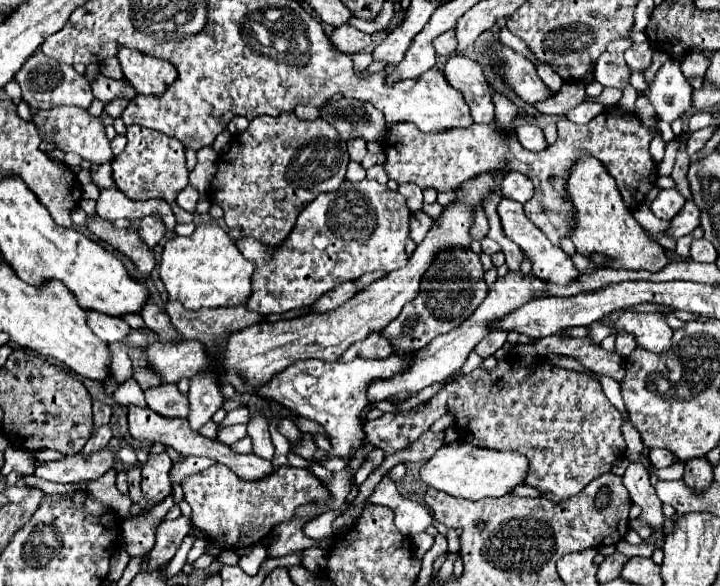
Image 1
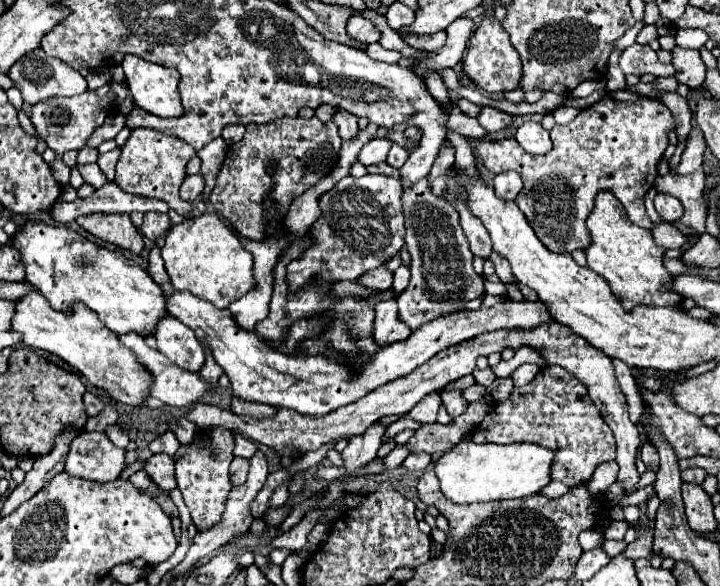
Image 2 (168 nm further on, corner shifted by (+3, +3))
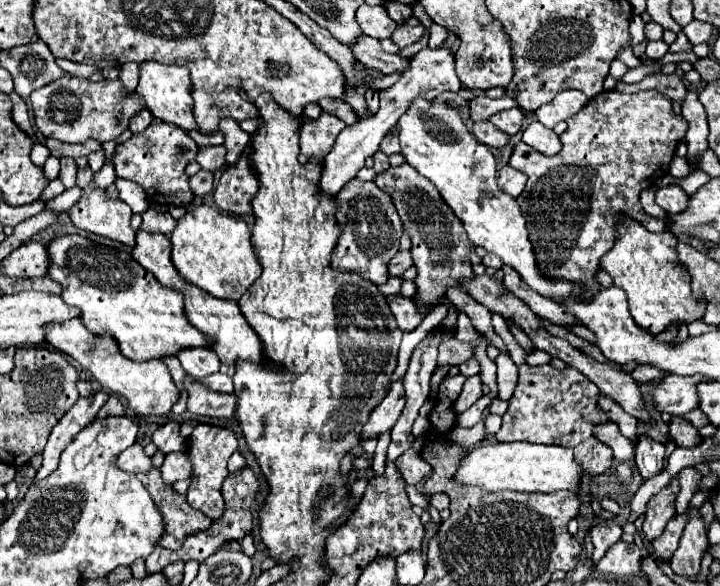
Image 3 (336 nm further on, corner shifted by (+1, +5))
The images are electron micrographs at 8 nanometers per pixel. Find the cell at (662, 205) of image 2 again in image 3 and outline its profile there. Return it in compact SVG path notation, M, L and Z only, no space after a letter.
M680 186L660 188L656 194L656 204L668 214L680 214L680 210L688 208L688 194Z

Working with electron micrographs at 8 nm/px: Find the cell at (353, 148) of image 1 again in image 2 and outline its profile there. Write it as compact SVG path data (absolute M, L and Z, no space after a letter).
M336 108L334 110L334 116L332 116L332 122L340 128L340 138L342 140L352 140L358 132L358 118L356 116L350 116L346 110L342 108Z

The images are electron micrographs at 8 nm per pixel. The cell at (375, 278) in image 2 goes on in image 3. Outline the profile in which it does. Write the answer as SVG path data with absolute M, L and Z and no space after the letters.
M398 252L390 264L388 264L388 272L390 272L390 278L396 278L396 276L402 276L402 272L412 266L412 256L410 252Z

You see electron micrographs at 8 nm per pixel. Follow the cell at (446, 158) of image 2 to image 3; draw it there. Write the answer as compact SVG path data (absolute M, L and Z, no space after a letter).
M482 94L482 96L478 96L478 98L474 98L474 100L470 102L470 106L468 106L468 116L470 116L472 122L488 120L492 114L496 114L496 112L500 112L500 110L506 110L506 108L512 108L512 106L516 106L516 104L518 104L518 102L514 102L514 98L510 98L510 96L504 96L504 98L500 98L500 100L492 100L492 98L488 98L486 94Z

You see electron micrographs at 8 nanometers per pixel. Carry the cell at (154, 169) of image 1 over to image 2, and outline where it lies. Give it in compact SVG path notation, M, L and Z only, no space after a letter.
M136 128L136 130L132 130L126 144L122 146L120 160L116 164L116 184L130 194L166 200L172 210L176 210L178 214L184 216L192 210L192 204L182 200L178 190L180 190L182 180L186 178L186 164L194 154L196 154L196 150L190 144L186 144L184 140L178 140L176 136L164 134L160 130Z

